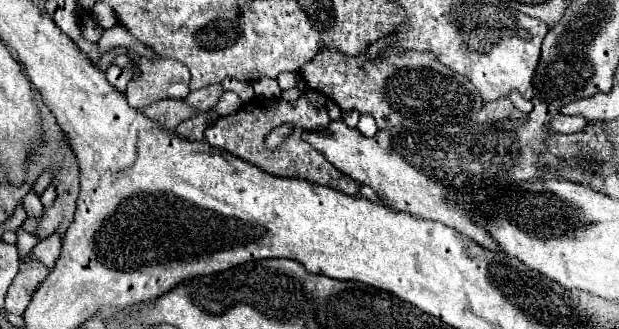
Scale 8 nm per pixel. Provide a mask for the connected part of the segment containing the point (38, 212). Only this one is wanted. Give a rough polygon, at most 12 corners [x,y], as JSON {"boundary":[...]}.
{"boundary":[[28,192],[22,202],[28,218],[43,215],[38,194]]}

